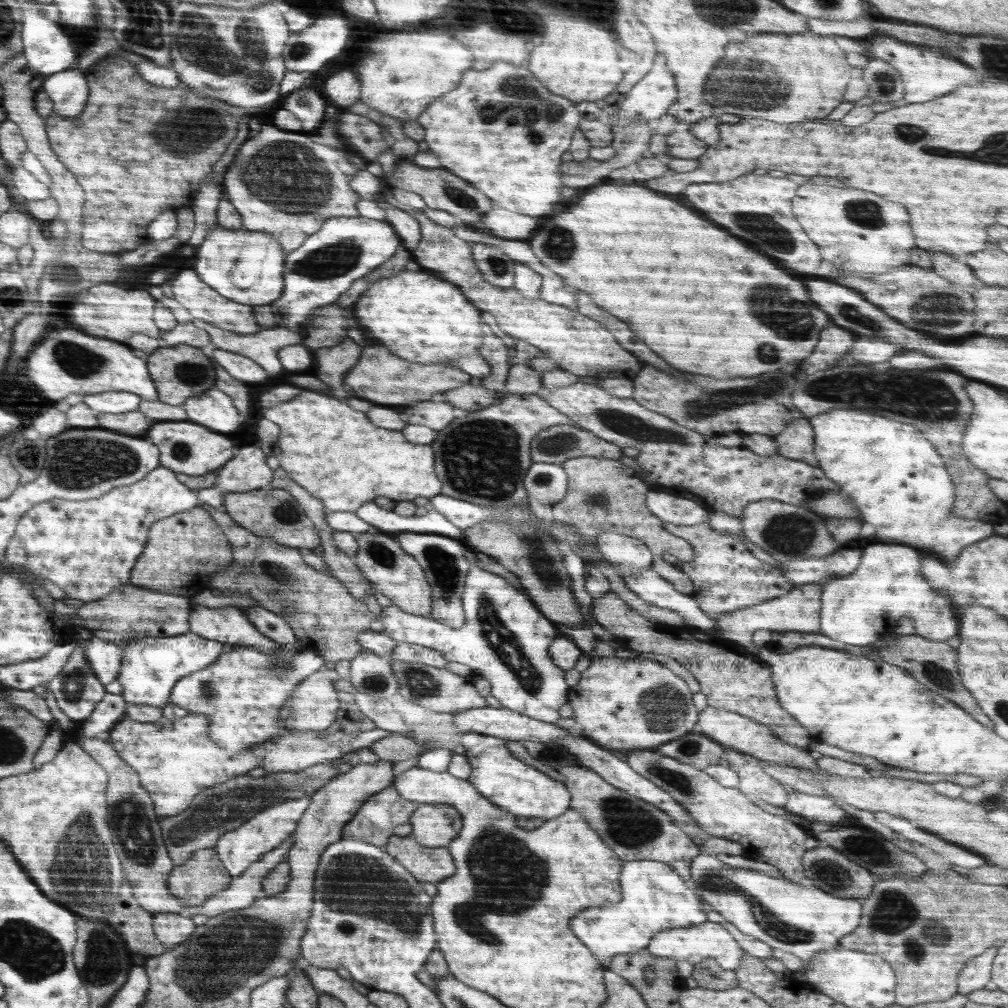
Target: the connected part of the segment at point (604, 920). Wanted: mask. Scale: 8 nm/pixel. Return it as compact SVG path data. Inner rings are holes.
M653 860L624 862L619 884L623 897L616 904L591 906L570 920L572 932L605 968L616 955L646 949L652 937L663 930L698 925L708 920L691 883L682 880L669 864Z

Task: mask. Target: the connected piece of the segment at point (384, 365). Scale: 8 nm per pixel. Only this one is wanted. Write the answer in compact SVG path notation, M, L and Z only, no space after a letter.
M376 345L374 348L364 348L360 360L354 368L343 378L344 384L348 384L358 398L366 398L378 404L414 404L420 400L428 400L434 394L455 390L470 383L471 376L460 369L442 368L442 366L422 366L422 364L410 364L406 360L400 360L392 356L386 347Z

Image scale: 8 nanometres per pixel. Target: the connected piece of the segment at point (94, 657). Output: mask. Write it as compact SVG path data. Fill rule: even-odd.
M92 635L89 641L82 641L79 646L102 684L110 684L117 680L121 670L121 658L124 655L121 645Z

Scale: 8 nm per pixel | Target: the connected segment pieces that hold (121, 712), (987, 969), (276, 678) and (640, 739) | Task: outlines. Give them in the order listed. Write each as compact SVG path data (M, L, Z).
M106 693L96 710L80 723L83 738L109 738L109 731L125 717L127 702L121 694Z
M991 947L982 955L976 956L966 963L962 972L958 975L958 993L967 995L974 990L984 988L991 980L991 968L994 958L997 954L997 948Z
M242 645L230 646L229 651L220 653L218 658L206 668L178 680L173 685L169 700L173 704L185 708L189 713L205 714L209 718L209 727L207 728L209 738L230 754L240 754L279 735L285 724L284 719L278 718L278 712L287 704L287 700L295 688L307 676L324 666L323 660L311 650L294 655L289 660L291 667L285 673L280 674L277 664L279 664L278 659L275 659L271 654L264 654L258 649Z
M596 656L591 659L588 668L581 672L578 684L569 687L567 702L573 708L575 721L582 725L585 737L610 751L628 752L640 748L656 748L664 742L690 733L699 717L692 695L693 692L683 678L655 660L643 659L640 656L634 659Z

